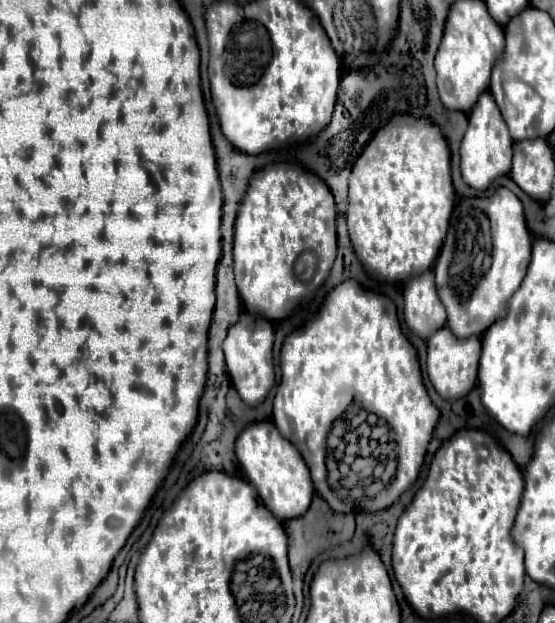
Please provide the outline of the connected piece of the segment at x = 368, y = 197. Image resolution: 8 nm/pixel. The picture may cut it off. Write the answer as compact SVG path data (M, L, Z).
M408 114L392 116L392 120L388 120L388 124L366 144L350 176L350 204L346 220L354 252L360 262L364 262L364 270L386 282L402 282L424 272L424 268L432 268L448 230L454 198L456 192L450 178L450 148L440 128L430 118L414 118Z

